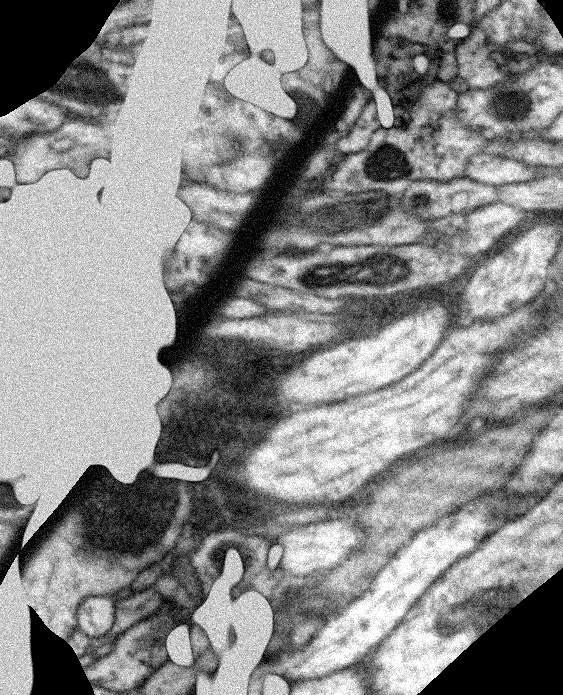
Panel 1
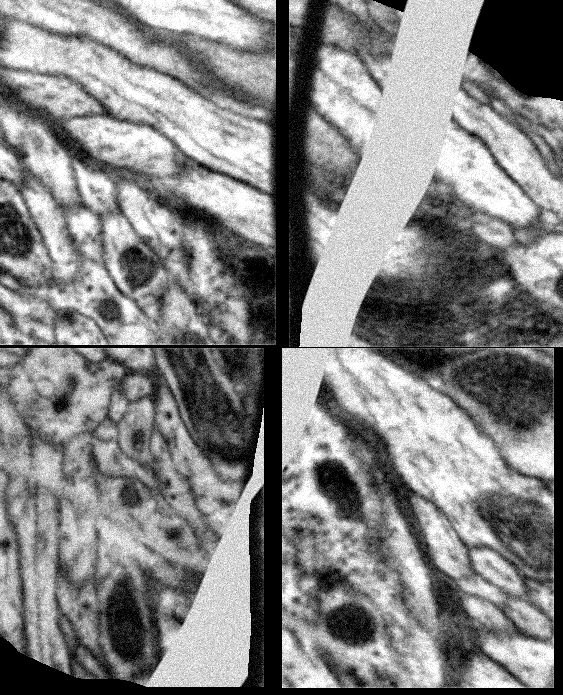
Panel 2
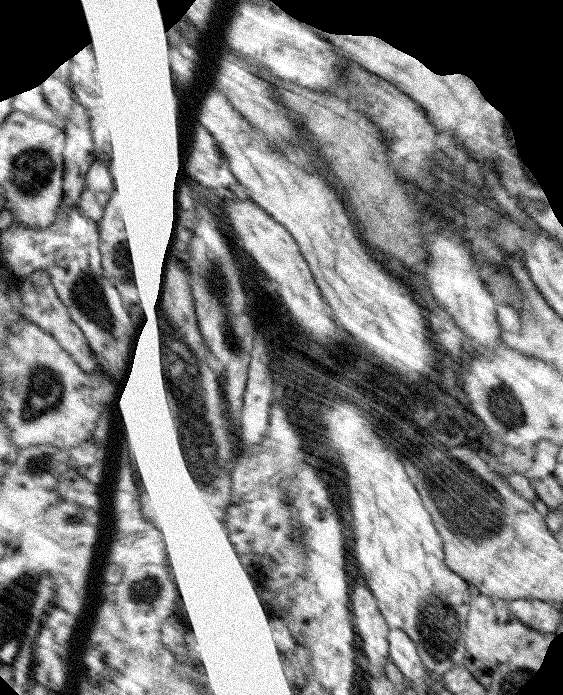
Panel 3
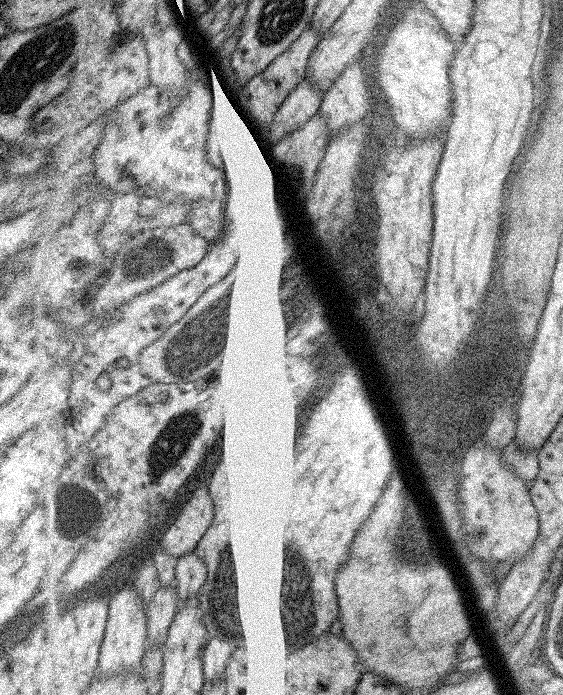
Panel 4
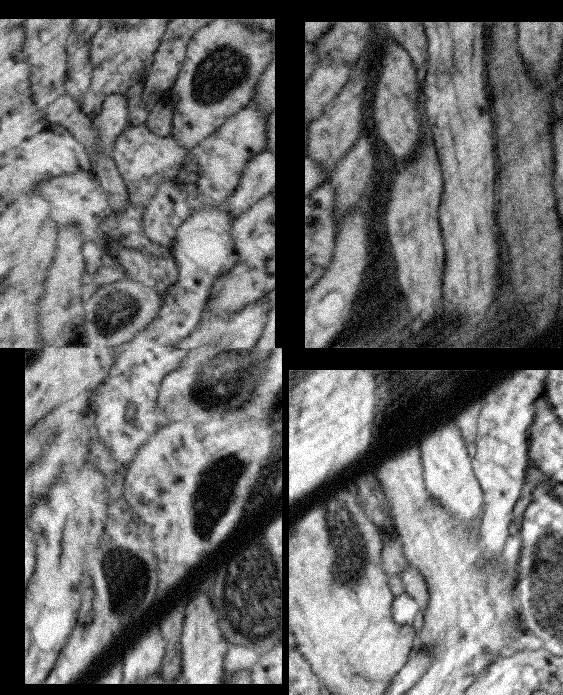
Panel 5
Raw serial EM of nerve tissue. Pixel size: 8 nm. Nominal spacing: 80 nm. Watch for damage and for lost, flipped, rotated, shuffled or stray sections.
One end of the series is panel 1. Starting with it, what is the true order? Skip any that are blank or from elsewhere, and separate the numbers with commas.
1, 3, 2, 4, 5

